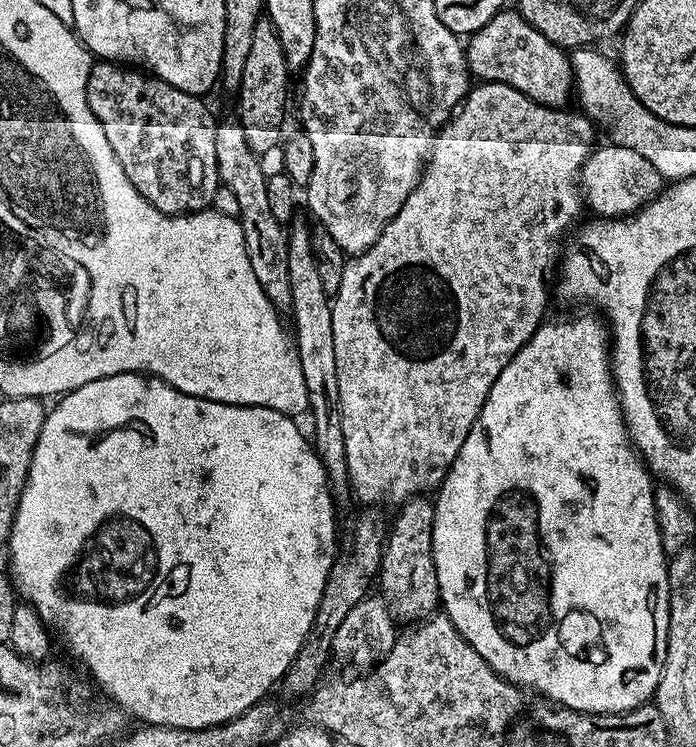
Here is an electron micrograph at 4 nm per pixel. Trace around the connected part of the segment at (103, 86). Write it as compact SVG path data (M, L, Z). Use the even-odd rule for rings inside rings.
M96 62L86 86L86 98L106 134L106 142L110 142L110 150L114 150L114 158L118 158L122 170L126 170L126 178L134 182L134 190L138 190L146 202L168 216L212 208L214 194L222 186L214 150L218 120L212 117L201 97L186 94L143 70L133 70L115 62Z

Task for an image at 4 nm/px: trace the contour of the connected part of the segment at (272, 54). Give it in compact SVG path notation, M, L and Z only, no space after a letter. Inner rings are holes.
M262 18L254 26L254 42L246 58L246 67L242 70L242 82L238 89L240 97L236 100L235 112L242 126L242 134L246 134L246 142L250 142L250 150L257 154L272 152L275 148L277 151L281 147L285 135L284 107L288 104L288 75L290 69L282 42L278 42L278 34L271 20Z

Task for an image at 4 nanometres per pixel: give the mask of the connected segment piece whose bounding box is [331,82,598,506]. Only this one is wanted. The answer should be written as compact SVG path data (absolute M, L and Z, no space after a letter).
M477 83L464 97L455 115L436 133L424 171L410 198L402 202L402 210L394 214L374 246L345 263L342 286L338 286L331 301L334 358L338 365L338 398L342 398L342 434L346 438L348 482L355 499L357 496L361 500L361 505L401 506L413 496L431 493L446 478L454 458L458 458L458 450L462 450L462 442L466 442L466 434L470 434L474 422L480 416L482 406L490 394L490 386L498 382L498 374L506 370L514 354L522 350L524 343L539 330L545 319L544 307L548 304L548 292L550 296L548 267L557 263L566 233L581 219L582 197L578 183L580 167L597 143L598 132L592 121L579 111L568 111L567 107L551 108L534 102L526 94L514 90L514 86Z

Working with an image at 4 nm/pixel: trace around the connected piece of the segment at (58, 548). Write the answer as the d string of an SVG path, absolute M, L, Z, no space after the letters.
M127 372L127 373L126 373L126 374L114 374L114 375L113 375L113 376L111 376L111 377L110 377L110 378L98 378L98 379L97 379L97 380L95 380L95 381L94 381L94 382L86 382L86 386L78 386L78 390L74 390L74 391L73 391L73 392L66 392L66 393L64 393L64 395L63 395L63 396L61 396L61 397L59 397L59 399L57 399L57 400L56 400L56 401L55 401L55 403L53 403L53 404L56 404L56 405L54 405L54 406L53 406L53 408L52 408L52 405L51 405L51 407L49 407L49 408L48 408L48 409L47 409L47 412L46 412L46 415L45 415L45 417L44 417L44 426L43 426L43 428L42 428L42 434L41 434L41 435L40 435L40 437L39 437L39 438L38 438L38 446L37 446L37 447L36 447L36 449L35 449L35 450L34 450L34 454L33 454L33 455L32 455L32 461L31 461L31 462L30 462L30 470L29 470L29 471L28 471L28 481L27 481L27 482L26 482L26 486L25 486L25 487L24 487L24 489L23 489L23 490L22 490L22 498L21 498L21 499L20 499L20 505L19 505L19 506L18 506L18 510L17 510L17 511L16 511L16 517L15 517L15 518L14 518L14 526L13 526L13 527L12 527L12 533L10 533L10 534L9 534L9 536L8 536L8 543L7 543L7 545L6 545L6 551L8 551L8 564L9 564L9 566L10 566L10 567L12 567L12 572L11 572L11 571L10 571L10 576L11 576L11 579L12 579L12 580L13 580L13 581L14 581L14 587L15 587L15 589L16 589L16 591L17 591L17 593L19 593L19 595L20 595L20 596L21 596L21 597L23 597L23 599L24 599L24 600L25 600L25 601L27 601L27 603L30 603L30 604L32 604L32 606L33 606L33 608L34 608L34 610L36 610L36 611L37 611L37 613L38 613L38 615L39 615L39 616L40 616L40 618L41 618L41 620L42 620L42 622L43 622L43 623L44 623L44 624L46 624L46 625L47 625L47 627L48 627L48 628L49 628L49 629L51 629L51 631L52 631L52 632L53 632L53 633L55 633L55 635L56 635L56 636L57 636L57 634L58 634L58 635L60 635L60 636L61 636L61 638L62 638L62 639L64 639L64 640L65 640L65 642L66 642L66 643L68 643L68 648L69 648L69 650L70 650L70 651L72 651L72 652L73 652L73 654L74 654L74 655L76 655L76 656L77 656L77 658L78 658L78 659L80 659L80 660L81 660L81 662L82 662L82 663L84 663L84 664L85 664L85 666L86 666L86 667L88 667L88 669L86 669L86 672L87 672L87 675L88 675L88 676L89 676L89 677L91 677L91 679L92 679L92 680L93 680L93 681L95 681L95 683L96 683L96 684L97 684L97 685L98 685L98 687L99 687L99 689L100 689L100 691L101 691L101 692L103 692L103 693L104 693L104 695L105 695L105 696L107 696L107 697L108 697L108 699L110 699L110 700L112 700L112 701L114 701L114 703L115 703L115 704L118 704L118 705L120 705L120 707L121 707L121 708L123 708L123 709L124 709L124 711L125 711L125 713L128 713L128 714L131 714L131 715L132 715L132 712L133 712L133 714L134 714L134 715L136 715L136 716L137 716L137 718L138 718L138 719L140 719L140 722L143 722L143 723L144 723L144 724L145 724L145 725L148 725L148 726L166 726L166 727L167 727L167 728L213 728L213 727L214 727L214 726L218 726L218 725L219 725L219 724L224 724L224 723L226 723L226 721L228 721L228 720L233 720L233 719L234 719L234 718L238 718L238 717L239 717L239 716L240 716L240 715L241 715L241 714L242 714L242 713L244 713L244 712L245 712L245 711L246 711L246 710L250 710L250 709L251 709L251 708L252 708L252 707L254 707L254 705L255 705L255 704L258 704L258 703L261 703L261 701L263 701L263 700L264 700L264 699L265 699L265 697L267 697L267 696L264 696L264 695L266 695L266 694L267 694L267 692L268 692L268 691L270 691L270 690L271 690L271 688L272 688L272 687L274 687L274 686L275 686L275 684L276 684L276 687L277 687L277 685L279 685L279 684L280 684L280 683L281 683L281 681L283 681L283 679L284 679L284 676L285 676L285 674L286 674L286 673L287 673L287 672L288 672L288 667L290 667L290 666L291 666L291 664L292 664L292 663L293 663L293 662L294 662L294 658L295 658L295 657L296 657L296 655L297 655L297 654L298 654L298 650L299 650L299 649L300 649L300 647L301 647L301 646L302 646L302 642L303 642L303 641L304 641L304 639L305 639L305 638L306 638L306 634L307 634L307 633L308 633L308 631L309 631L309 630L310 630L310 626L311 626L311 625L312 625L312 623L313 623L313 622L314 622L314 614L315 614L315 613L316 613L316 611L317 611L317 610L318 610L318 602L319 602L319 601L320 601L320 599L321 599L321 598L322 598L322 590L323 590L323 589L324 589L324 587L325 587L325 586L326 586L326 578L327 578L327 577L328 577L328 575L329 575L329 574L330 574L330 570L331 570L331 569L332 569L332 564L333 564L333 562L334 562L334 561L336 561L336 557L337 557L337 555L338 555L338 547L337 547L337 548L336 548L336 511L338 511L338 505L337 505L337 503L336 503L336 501L335 501L335 499L334 499L334 497L333 497L333 495L332 495L332 488L331 488L331 486L330 486L330 485L328 485L328 475L327 475L327 474L326 474L326 470L325 470L325 469L324 469L324 467L323 467L323 466L322 466L322 462L321 462L321 461L320 461L320 459L319 459L319 458L318 458L318 454L317 454L317 453L316 453L316 450L315 450L315 448L313 448L313 447L312 447L312 441L311 441L311 439L309 439L309 437L308 437L308 436L307 436L307 435L306 435L306 432L305 432L305 429L304 429L304 432L303 432L303 430L302 430L302 429L300 429L300 428L299 428L299 426L298 426L298 425L296 425L296 424L299 424L299 423L297 423L297 421L296 421L296 420L295 420L295 419L293 419L293 417L290 417L290 416L287 416L287 415L286 415L286 414L282 414L282 413L281 413L281 412L279 412L279 411L278 411L278 410L270 410L270 409L269 409L269 408L263 408L263 407L262 407L262 406L238 406L238 405L237 405L237 404L223 404L223 403L222 403L222 402L214 402L214 401L213 401L213 400L207 400L207 399L206 399L206 398L198 398L198 397L197 397L197 396L191 396L191 395L190 395L190 394L182 394L182 393L181 393L181 392L179 392L179 390L177 390L177 388L175 388L175 387L174 387L174 386L170 386L170 385L169 385L169 384L168 384L168 383L167 383L167 382L165 382L165 381L164 381L164 380L159 380L159 379L158 379L158 378L157 378L157 377L156 377L156 376L145 376L145 375L143 375L143 374L141 374L141 373L139 373L139 372Z

